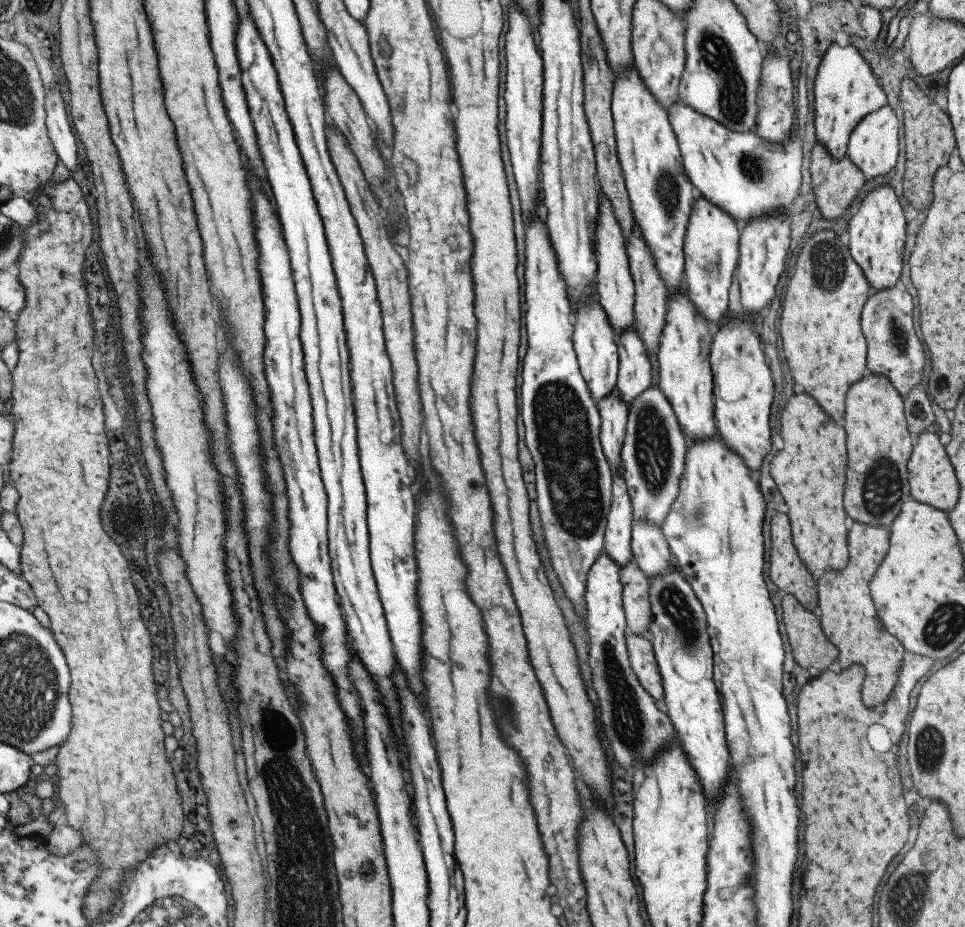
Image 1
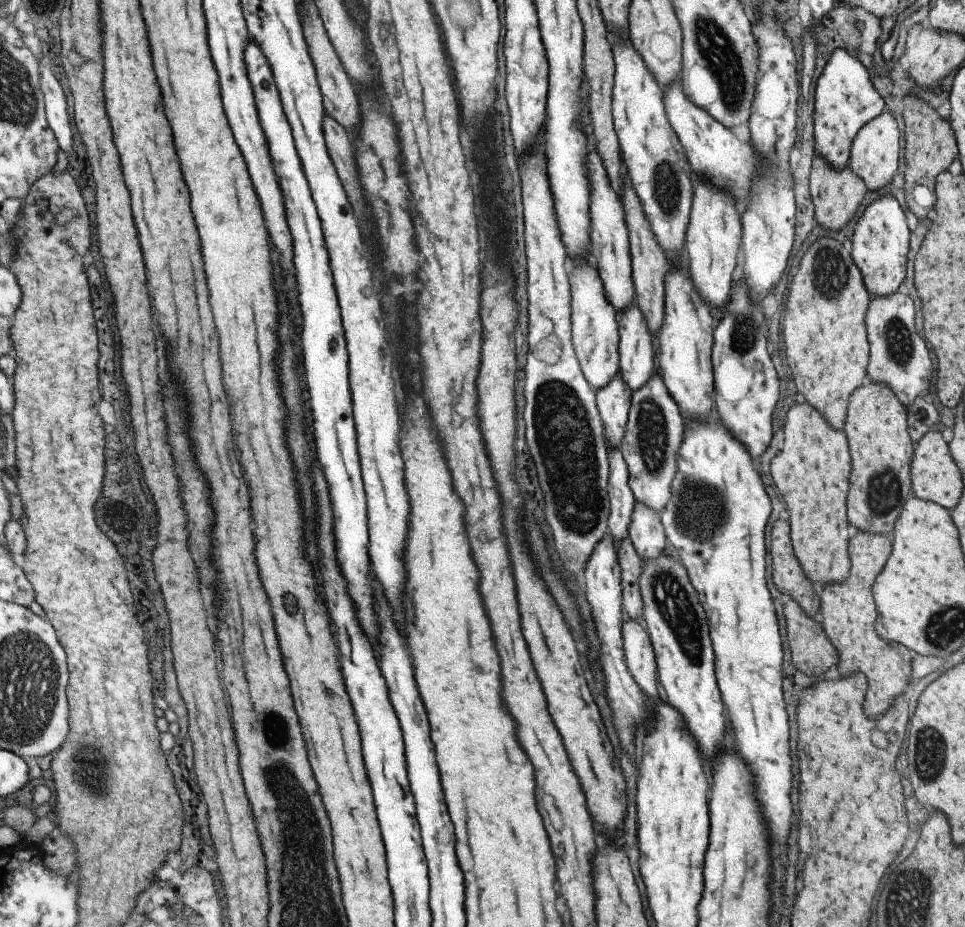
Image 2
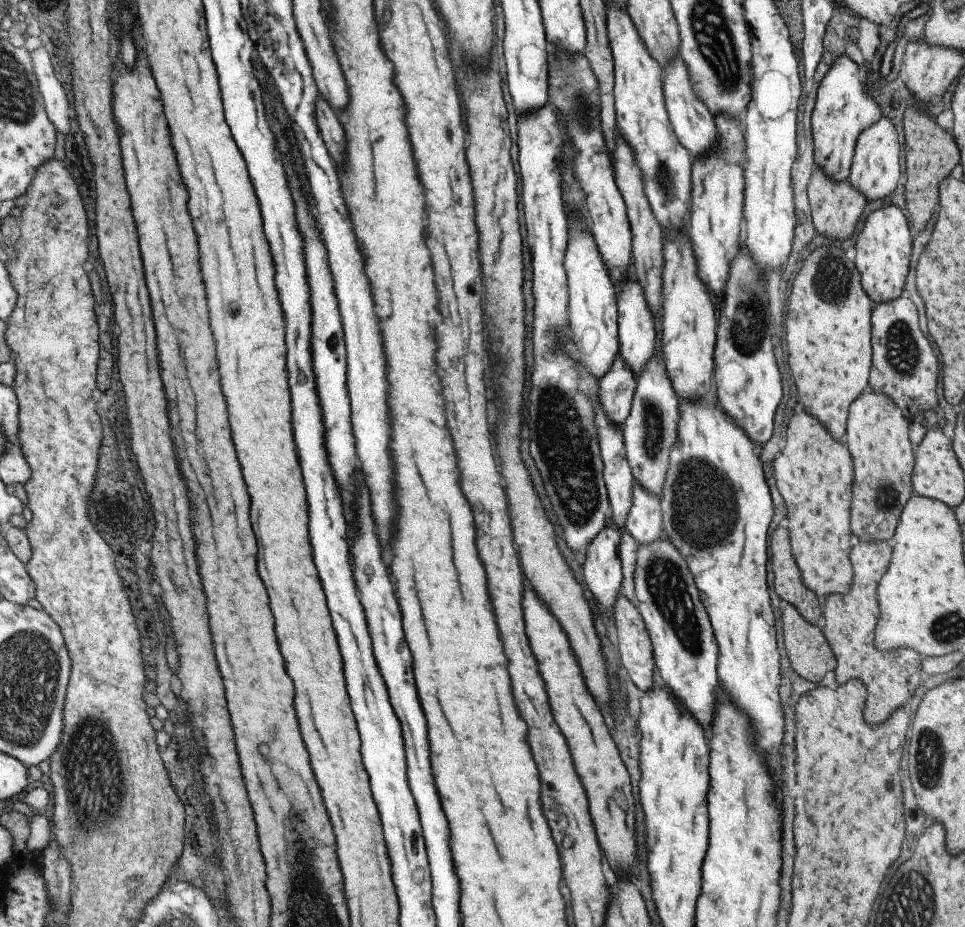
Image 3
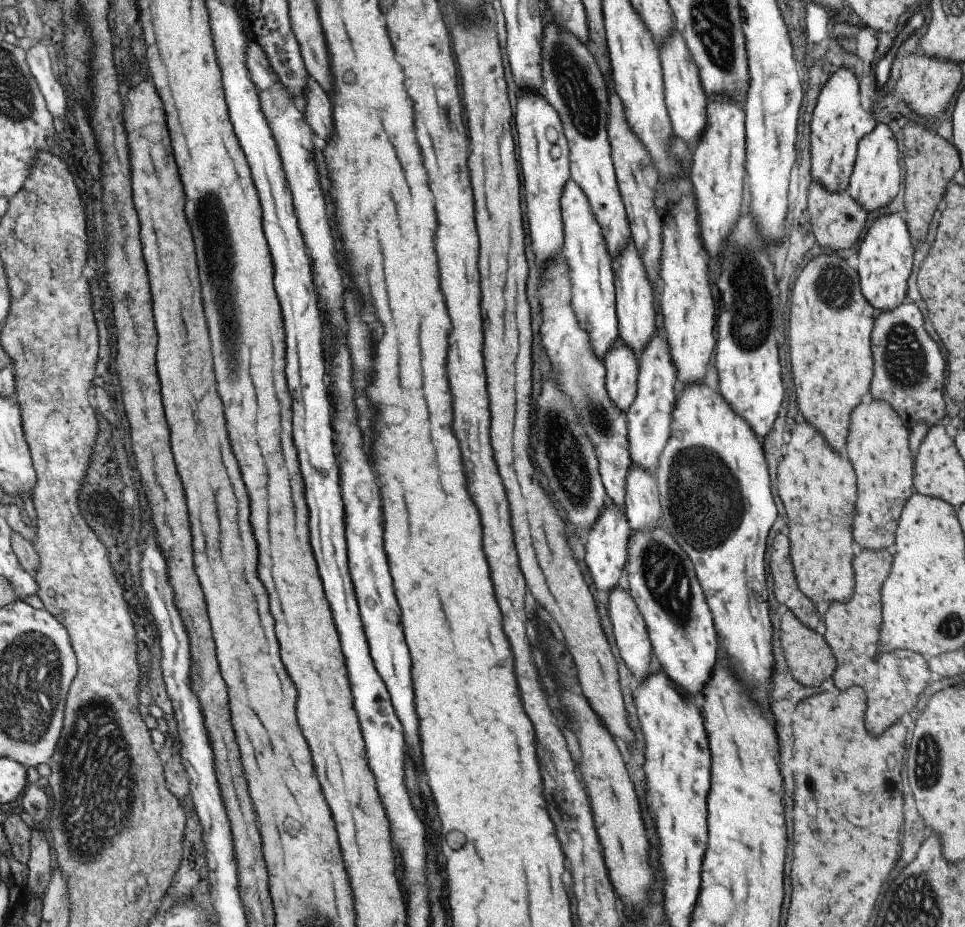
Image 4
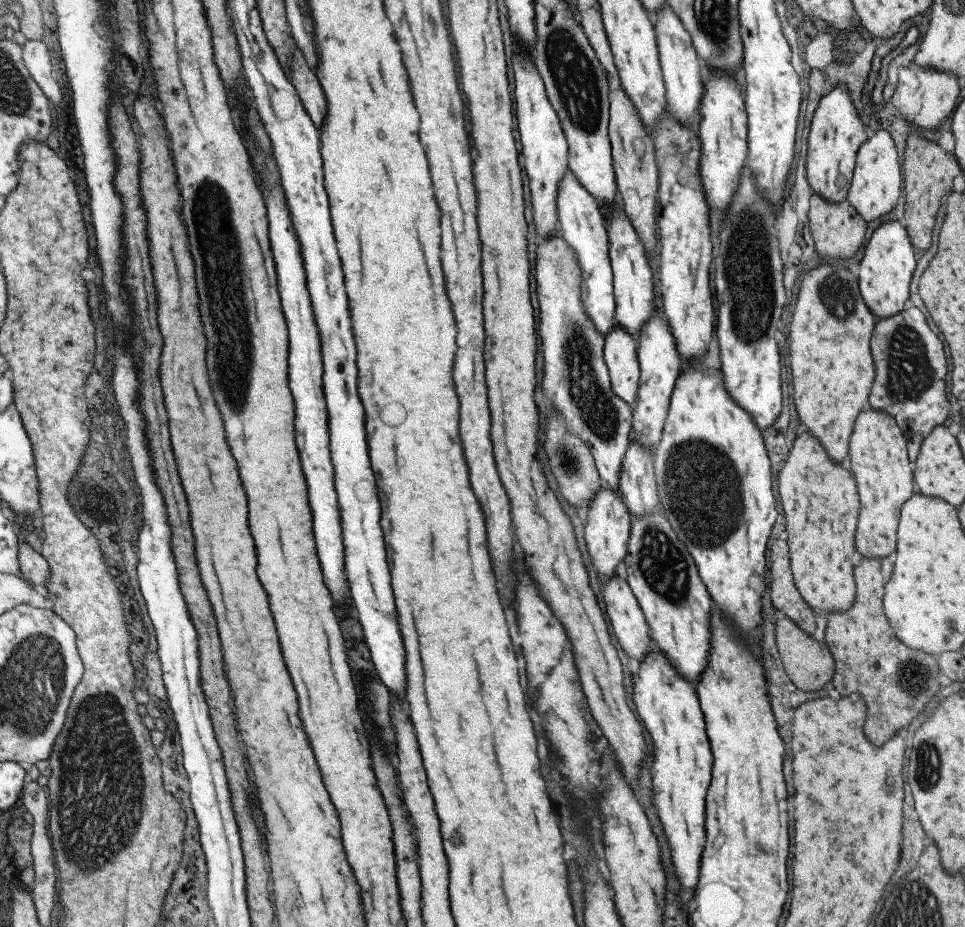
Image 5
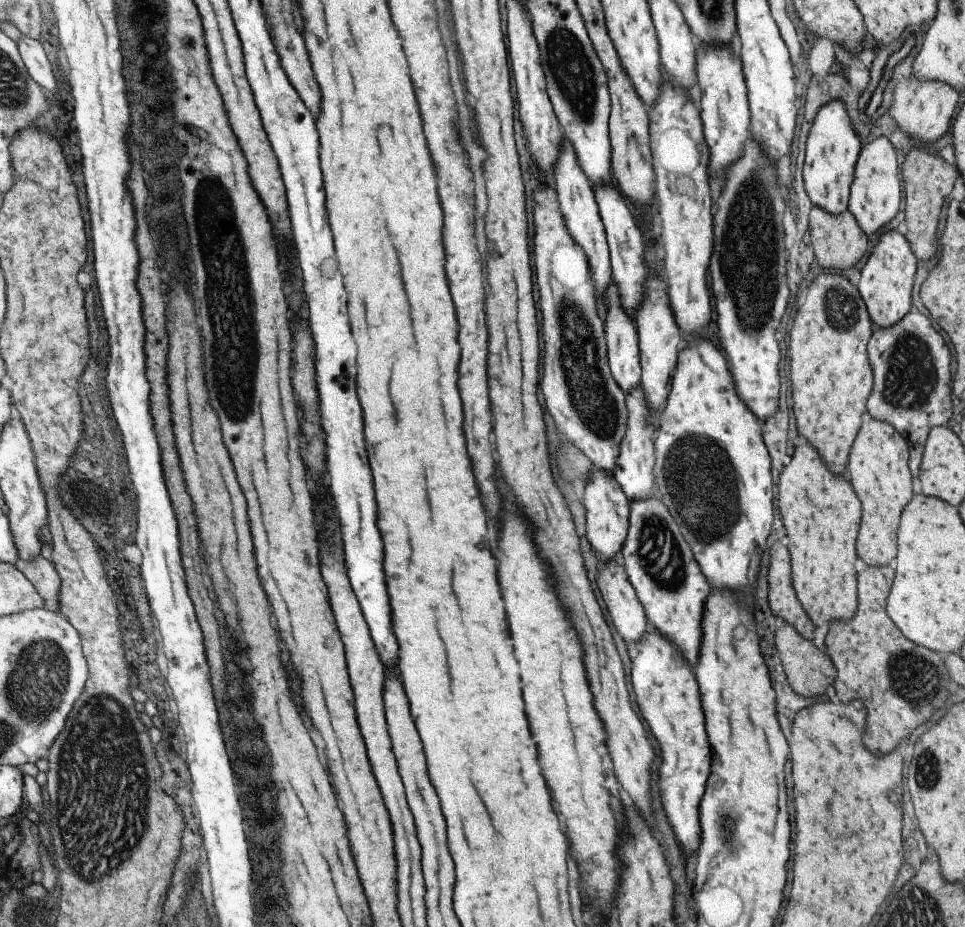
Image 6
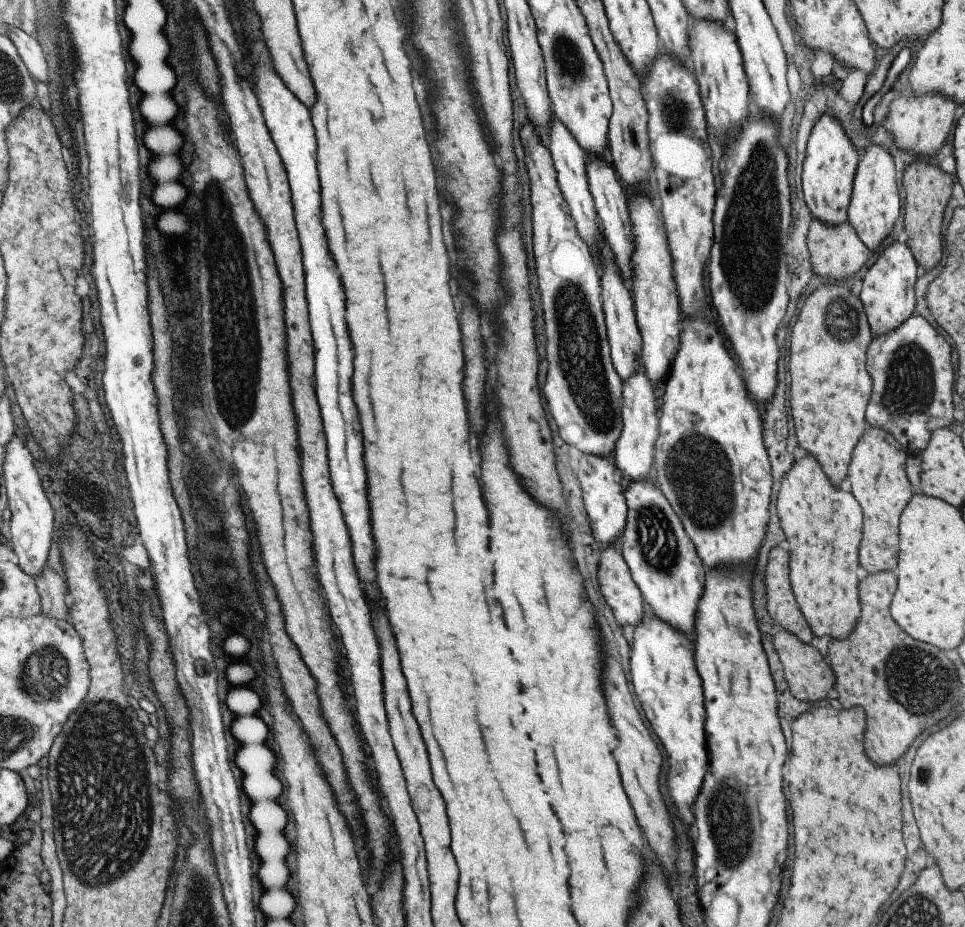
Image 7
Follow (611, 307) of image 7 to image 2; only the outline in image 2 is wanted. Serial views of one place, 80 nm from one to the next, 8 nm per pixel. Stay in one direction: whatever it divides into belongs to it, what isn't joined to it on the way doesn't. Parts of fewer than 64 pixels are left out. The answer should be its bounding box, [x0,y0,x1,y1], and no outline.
[594,372,632,448]

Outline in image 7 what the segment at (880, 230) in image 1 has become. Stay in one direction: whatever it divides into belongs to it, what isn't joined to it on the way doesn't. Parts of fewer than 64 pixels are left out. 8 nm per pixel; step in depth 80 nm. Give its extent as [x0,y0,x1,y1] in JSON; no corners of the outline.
[858,242,919,337]

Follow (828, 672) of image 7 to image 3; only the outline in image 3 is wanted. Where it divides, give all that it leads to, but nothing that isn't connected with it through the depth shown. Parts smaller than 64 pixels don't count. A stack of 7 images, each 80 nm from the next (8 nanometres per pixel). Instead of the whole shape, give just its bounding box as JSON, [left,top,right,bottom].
[781,606,836,682]

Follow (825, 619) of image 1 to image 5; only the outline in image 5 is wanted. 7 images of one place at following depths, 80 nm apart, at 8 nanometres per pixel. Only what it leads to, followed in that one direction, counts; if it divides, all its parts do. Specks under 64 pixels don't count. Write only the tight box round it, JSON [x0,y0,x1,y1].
[824,557,944,746]

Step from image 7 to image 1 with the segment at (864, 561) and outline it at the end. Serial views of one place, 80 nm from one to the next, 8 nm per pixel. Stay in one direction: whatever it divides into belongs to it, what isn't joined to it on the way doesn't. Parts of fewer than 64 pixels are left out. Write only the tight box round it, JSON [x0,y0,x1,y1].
[843,373,912,530]

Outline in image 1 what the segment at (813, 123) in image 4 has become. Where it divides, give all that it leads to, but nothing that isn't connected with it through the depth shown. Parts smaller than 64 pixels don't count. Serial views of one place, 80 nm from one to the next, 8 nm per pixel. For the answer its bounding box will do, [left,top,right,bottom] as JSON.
[812,42,886,160]

